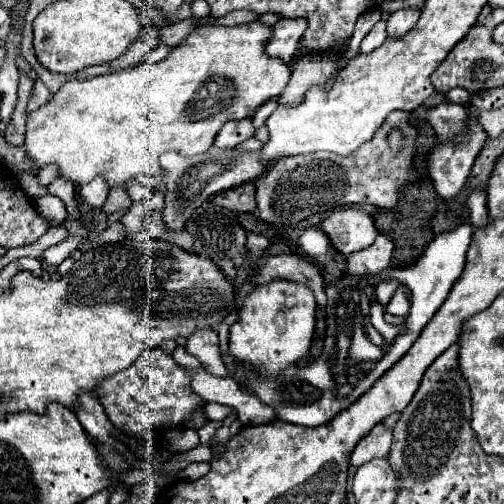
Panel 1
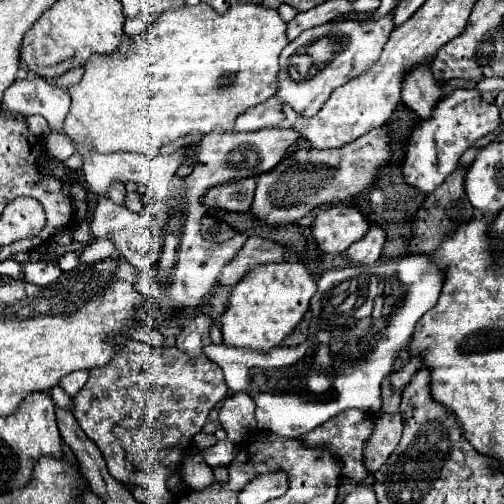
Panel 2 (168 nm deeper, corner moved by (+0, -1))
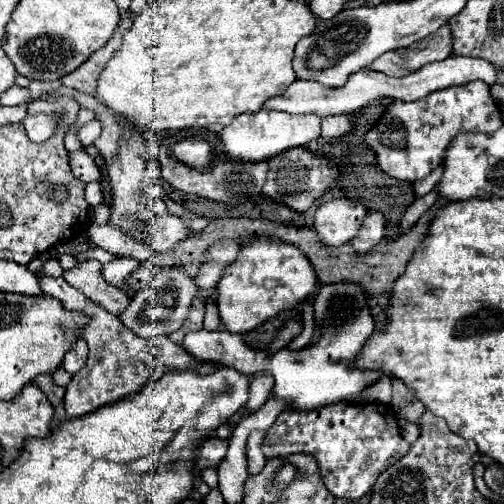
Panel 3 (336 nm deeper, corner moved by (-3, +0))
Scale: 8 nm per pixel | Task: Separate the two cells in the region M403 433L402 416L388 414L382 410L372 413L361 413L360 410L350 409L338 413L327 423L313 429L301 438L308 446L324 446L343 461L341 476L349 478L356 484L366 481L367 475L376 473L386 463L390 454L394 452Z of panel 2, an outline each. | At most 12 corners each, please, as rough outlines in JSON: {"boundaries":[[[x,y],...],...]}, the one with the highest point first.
{"boundaries":[[[350,409],[301,438],[343,461],[341,476],[356,484],[369,472],[363,448],[372,413]],[[379,410],[363,448],[370,474],[386,463],[403,433],[402,416]]]}

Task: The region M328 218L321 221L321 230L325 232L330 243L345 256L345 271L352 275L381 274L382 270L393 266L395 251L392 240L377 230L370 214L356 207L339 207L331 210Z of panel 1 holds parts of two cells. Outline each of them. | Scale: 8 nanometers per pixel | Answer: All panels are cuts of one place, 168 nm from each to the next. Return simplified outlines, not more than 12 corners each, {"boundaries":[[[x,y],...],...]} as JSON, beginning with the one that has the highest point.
{"boundaries":[[[345,206],[331,210],[321,230],[345,257],[378,236],[372,216]],[[378,233],[369,248],[345,257],[352,275],[381,274],[393,266],[392,240]]]}

